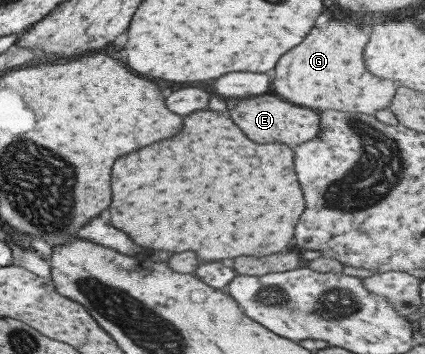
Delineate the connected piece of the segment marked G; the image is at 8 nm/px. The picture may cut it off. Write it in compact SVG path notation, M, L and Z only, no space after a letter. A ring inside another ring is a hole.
M332 20L326 30L312 28L310 34L282 54L274 66L276 74L270 84L270 92L290 104L310 108L316 112L340 110L374 115L377 110L387 108L395 93L396 84L383 78L374 78L364 70L362 46L368 36L354 24Z

